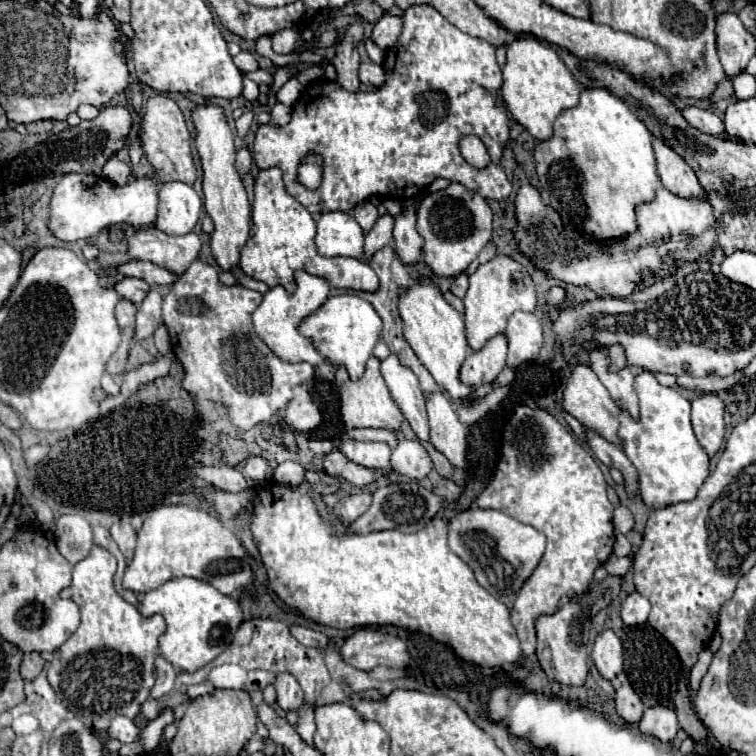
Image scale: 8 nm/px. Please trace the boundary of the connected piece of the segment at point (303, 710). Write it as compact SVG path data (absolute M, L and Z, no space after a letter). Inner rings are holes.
M300 707L300 719L298 719L298 725L296 725L296 731L298 731L298 735L302 737L302 741L304 743L308 743L308 745L312 745L312 735L314 735L314 729L316 729L316 725L314 725L314 713L312 713L312 707Z

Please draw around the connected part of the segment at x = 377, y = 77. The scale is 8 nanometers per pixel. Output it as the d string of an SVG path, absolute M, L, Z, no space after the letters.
M360 63L358 77L364 85L380 85L384 83L384 69L376 63Z

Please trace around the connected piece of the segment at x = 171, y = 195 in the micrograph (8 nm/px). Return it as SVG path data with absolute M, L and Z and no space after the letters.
M164 183L158 193L158 215L154 225L168 235L186 235L200 217L202 201L186 183Z

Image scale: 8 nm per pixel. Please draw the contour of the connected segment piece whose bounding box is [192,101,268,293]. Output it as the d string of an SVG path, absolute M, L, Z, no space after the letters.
M204 101L198 103L192 111L192 121L196 127L196 149L200 155L200 163L204 169L204 183L202 183L202 191L204 191L204 207L206 213L212 217L214 221L214 233L212 233L212 255L218 261L218 265L222 269L230 269L236 277L238 283L242 287L254 289L258 293L266 293L268 285L262 281L256 281L248 275L244 275L240 269L236 269L234 265L238 265L238 257L240 257L240 249L244 247L250 231L248 231L248 223L250 223L250 203L248 203L248 195L246 195L246 187L242 183L242 177L236 169L236 147L234 147L234 133L228 125L224 107L212 103L212 101Z

